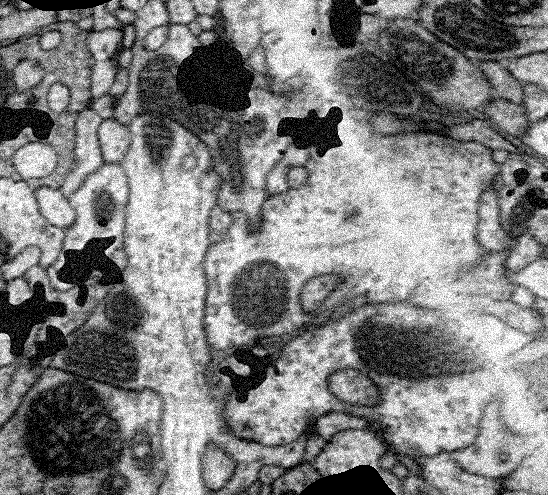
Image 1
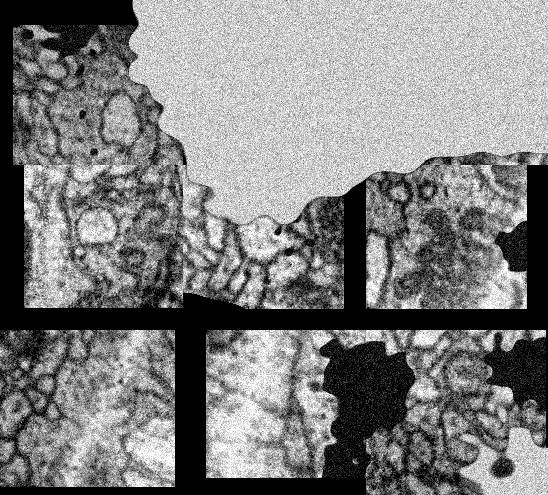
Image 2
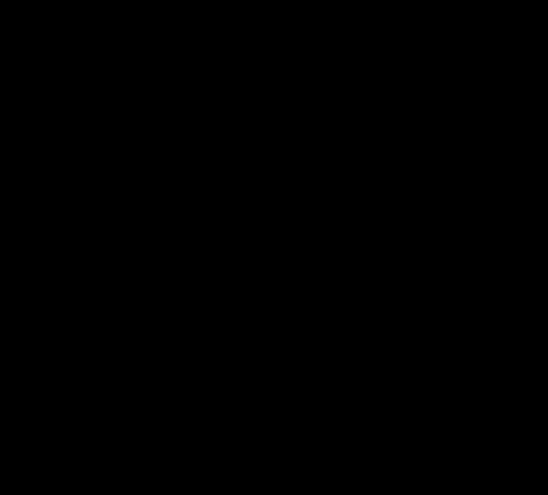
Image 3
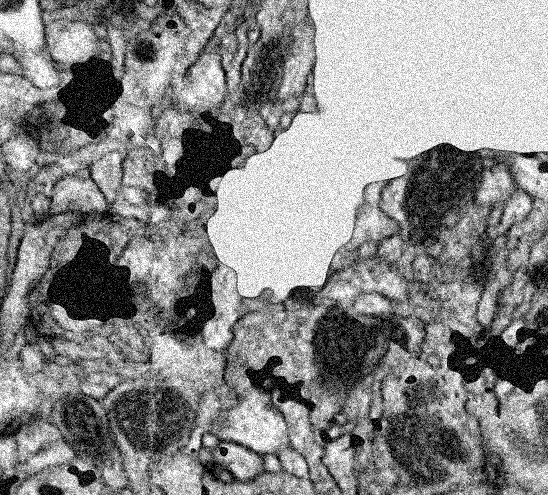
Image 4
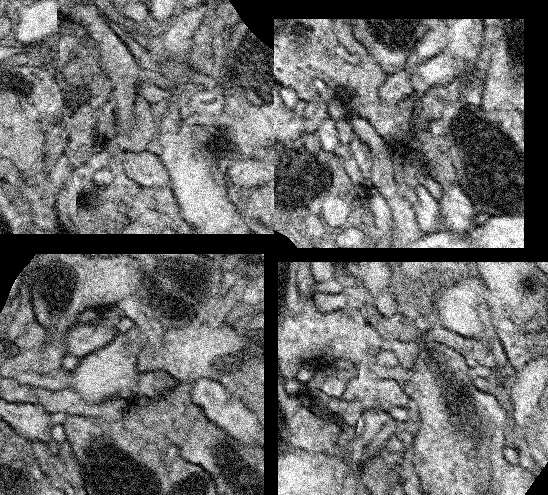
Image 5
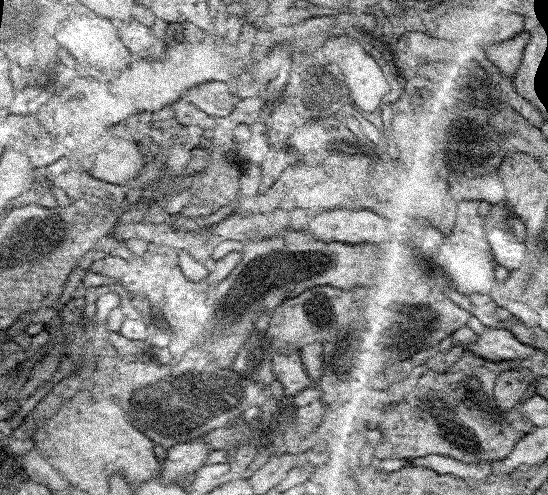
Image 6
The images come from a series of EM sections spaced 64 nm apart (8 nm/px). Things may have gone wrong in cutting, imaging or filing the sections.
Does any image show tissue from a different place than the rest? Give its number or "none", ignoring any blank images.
1

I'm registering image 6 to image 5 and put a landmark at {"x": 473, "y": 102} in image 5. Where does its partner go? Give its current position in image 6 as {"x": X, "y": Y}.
{"x": 241, "y": 367}

